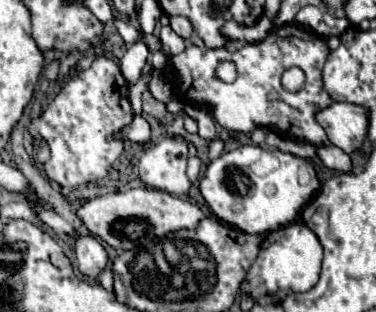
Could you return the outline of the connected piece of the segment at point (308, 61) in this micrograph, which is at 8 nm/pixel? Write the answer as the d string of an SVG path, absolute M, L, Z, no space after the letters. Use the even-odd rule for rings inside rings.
M281 25L273 29L261 43L247 43L235 53L225 47L201 49L197 45L189 45L183 53L173 55L169 65L177 73L177 91L181 89L183 99L187 97L189 103L199 107L205 105L223 129L231 133L251 133L257 127L271 127L285 137L309 141L313 145L327 145L329 139L315 121L315 113L333 103L325 93L321 79L327 53L329 49L321 37L315 37L297 25ZM227 59L237 63L237 79L231 85L215 77L217 63ZM289 67L299 67L305 73L305 85L297 93L289 93L281 85L281 75Z

